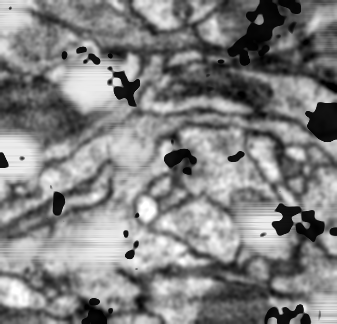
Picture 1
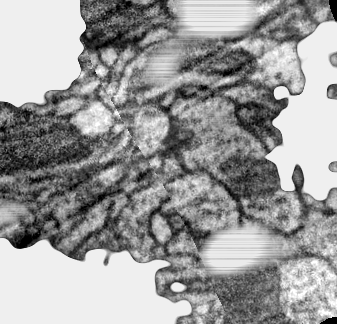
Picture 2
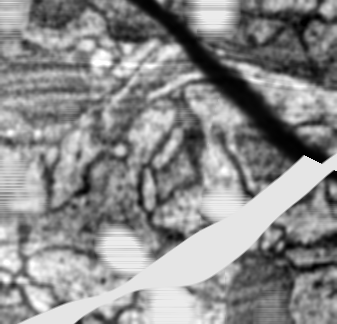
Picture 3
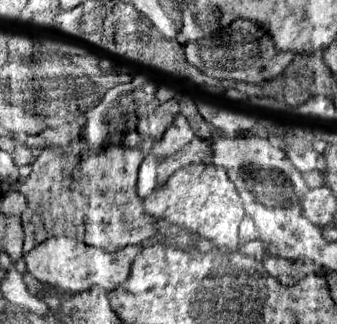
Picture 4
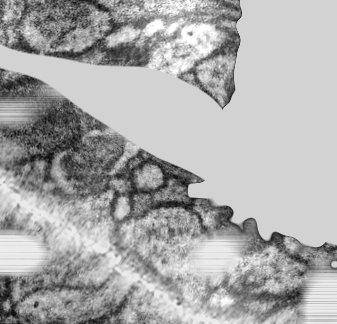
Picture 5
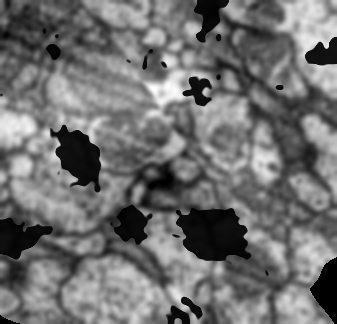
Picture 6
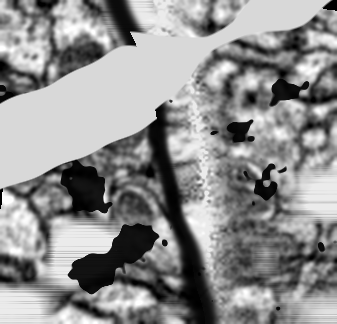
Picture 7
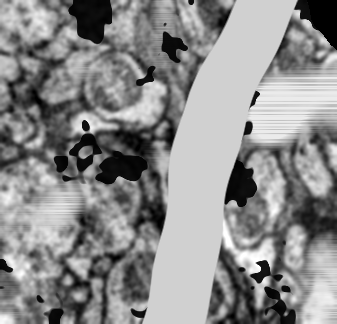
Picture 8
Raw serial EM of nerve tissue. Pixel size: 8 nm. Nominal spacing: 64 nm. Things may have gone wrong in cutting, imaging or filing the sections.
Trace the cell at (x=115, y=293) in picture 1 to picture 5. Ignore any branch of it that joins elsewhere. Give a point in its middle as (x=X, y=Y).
(x=54, y=308)

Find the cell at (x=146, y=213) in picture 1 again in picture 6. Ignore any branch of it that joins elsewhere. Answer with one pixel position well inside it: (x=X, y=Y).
(x=138, y=193)

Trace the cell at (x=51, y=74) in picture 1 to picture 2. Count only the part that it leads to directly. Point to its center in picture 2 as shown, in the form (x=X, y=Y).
(x=65, y=107)

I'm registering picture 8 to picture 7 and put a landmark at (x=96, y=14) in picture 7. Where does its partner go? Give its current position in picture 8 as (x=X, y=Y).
(x=109, y=289)

